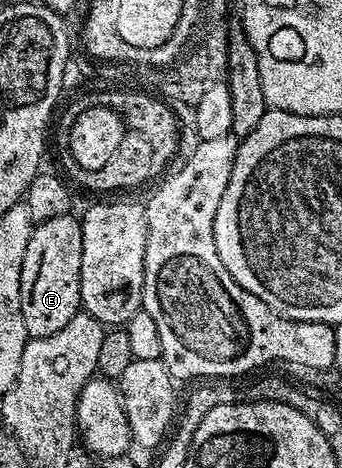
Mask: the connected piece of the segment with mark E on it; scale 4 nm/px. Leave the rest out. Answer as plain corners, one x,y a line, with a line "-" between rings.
76,215
51,218
34,227
27,254
23,254
21,275
23,326
27,326
30,337
55,334
75,318
81,308
82,266
83,234

